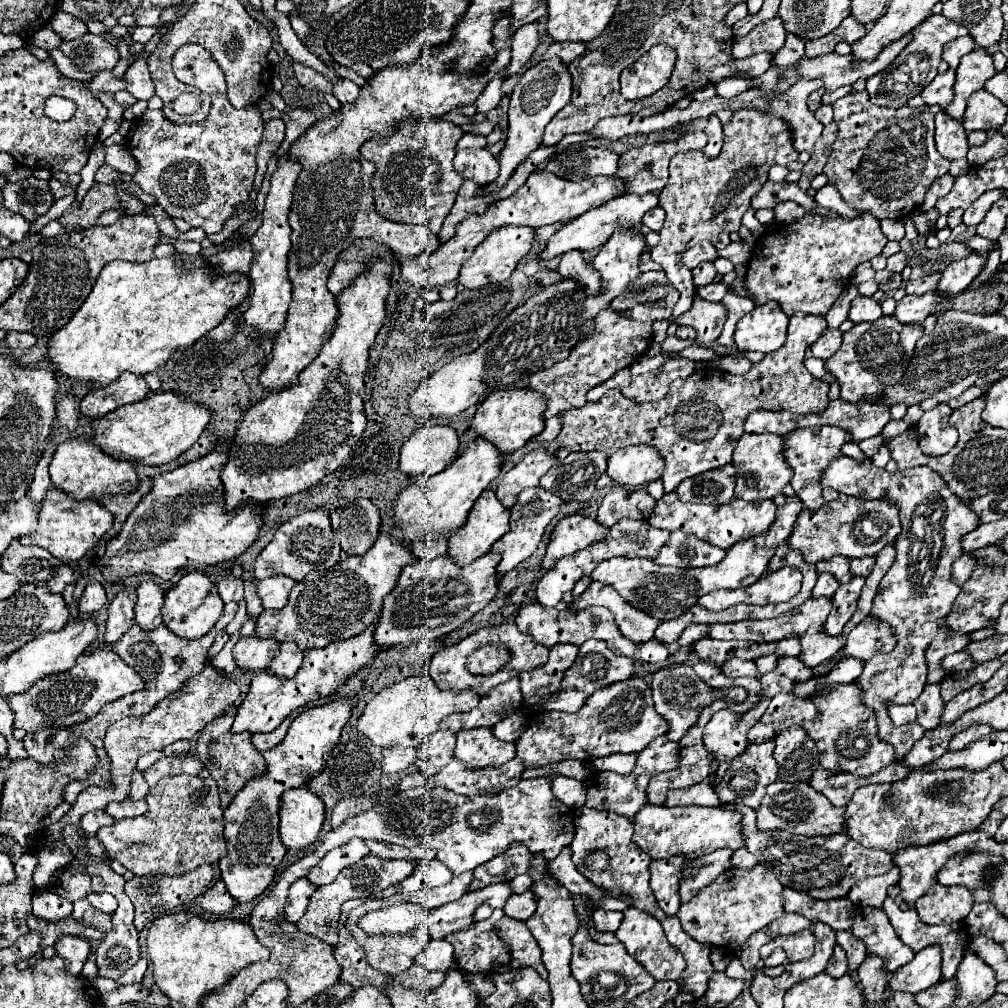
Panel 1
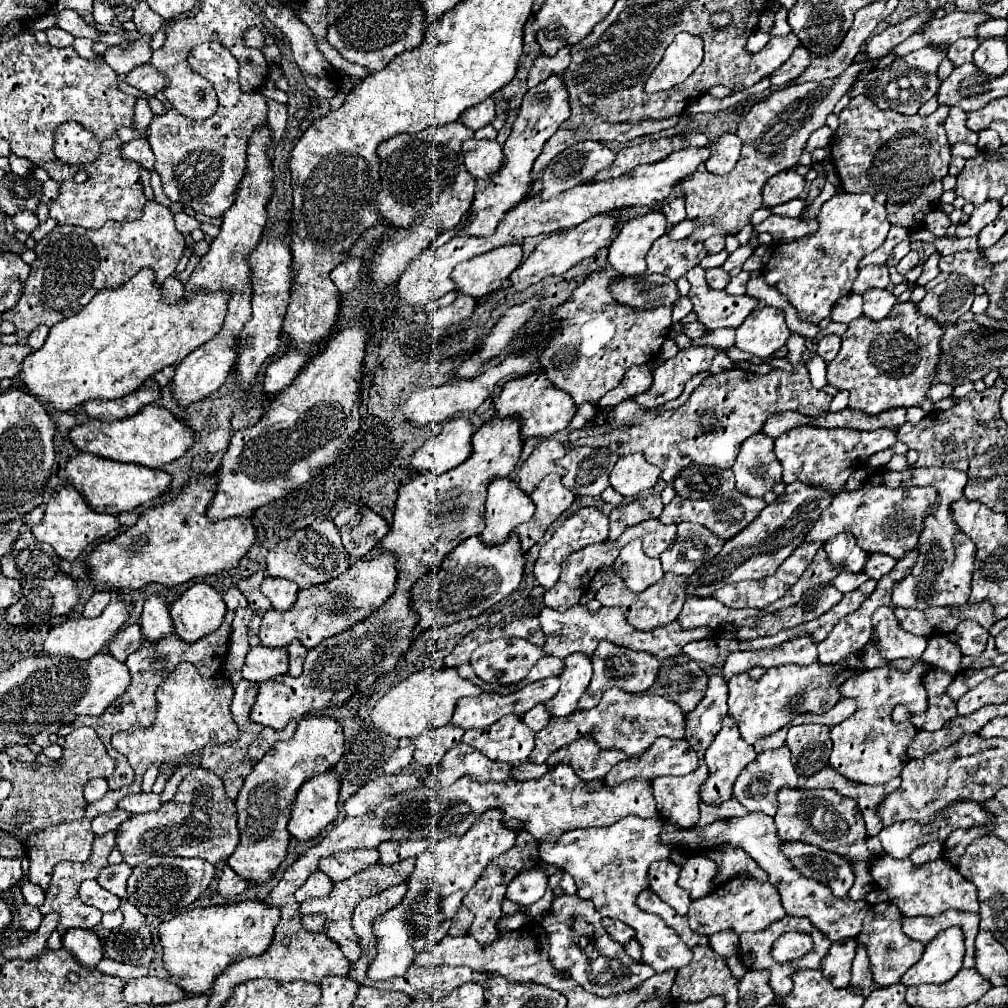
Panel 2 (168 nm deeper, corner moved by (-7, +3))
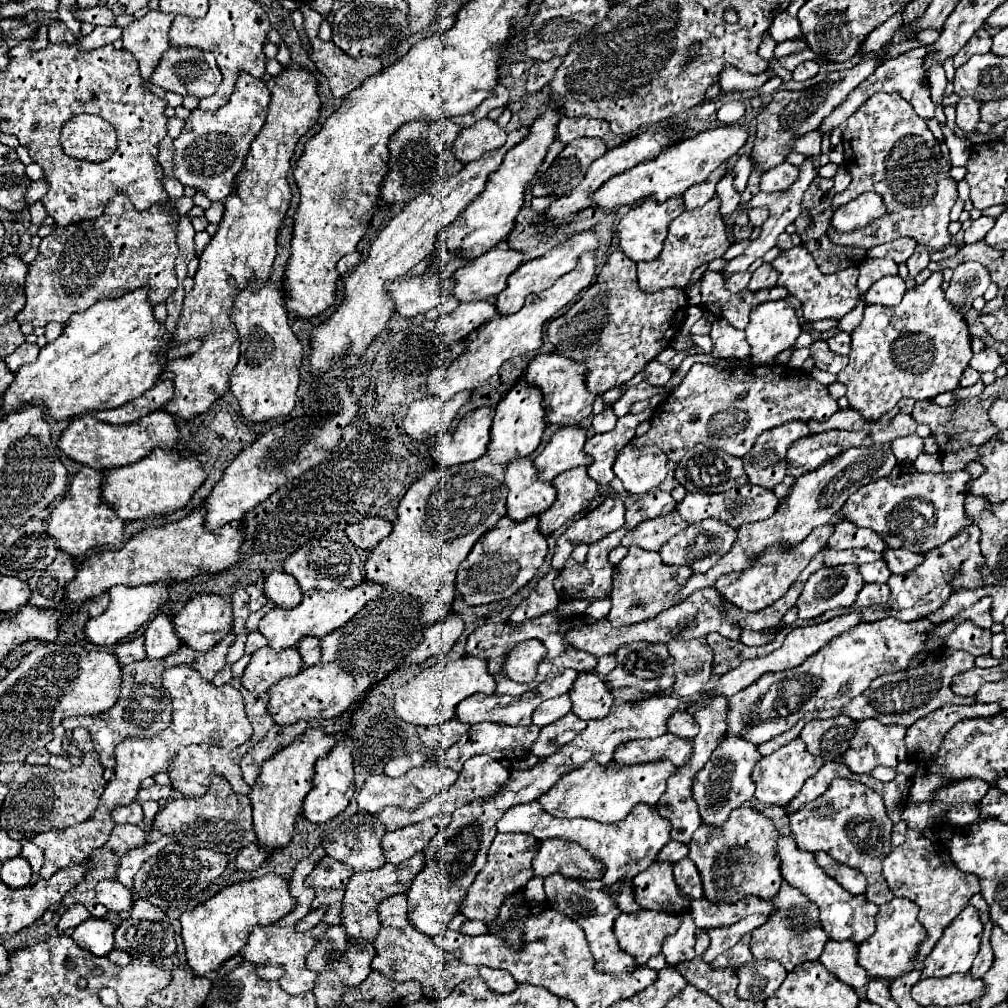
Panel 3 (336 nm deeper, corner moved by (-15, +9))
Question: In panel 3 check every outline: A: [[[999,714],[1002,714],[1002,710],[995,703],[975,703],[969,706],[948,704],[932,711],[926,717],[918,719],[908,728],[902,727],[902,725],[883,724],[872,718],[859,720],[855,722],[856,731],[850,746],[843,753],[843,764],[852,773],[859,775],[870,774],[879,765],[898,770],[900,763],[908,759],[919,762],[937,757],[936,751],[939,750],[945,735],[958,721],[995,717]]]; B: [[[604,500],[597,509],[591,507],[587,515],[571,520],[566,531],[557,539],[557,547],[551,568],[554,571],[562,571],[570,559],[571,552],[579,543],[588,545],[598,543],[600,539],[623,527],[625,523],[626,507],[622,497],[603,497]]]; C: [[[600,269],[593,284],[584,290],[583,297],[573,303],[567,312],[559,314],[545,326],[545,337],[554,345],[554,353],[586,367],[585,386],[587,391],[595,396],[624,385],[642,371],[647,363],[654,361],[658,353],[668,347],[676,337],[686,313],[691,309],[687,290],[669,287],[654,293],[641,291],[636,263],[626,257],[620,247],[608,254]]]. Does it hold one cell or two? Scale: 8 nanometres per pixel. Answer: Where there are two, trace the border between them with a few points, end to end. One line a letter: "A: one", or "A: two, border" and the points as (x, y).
A: two, border (907, 728), (904, 744), (909, 758)
B: one
C: one

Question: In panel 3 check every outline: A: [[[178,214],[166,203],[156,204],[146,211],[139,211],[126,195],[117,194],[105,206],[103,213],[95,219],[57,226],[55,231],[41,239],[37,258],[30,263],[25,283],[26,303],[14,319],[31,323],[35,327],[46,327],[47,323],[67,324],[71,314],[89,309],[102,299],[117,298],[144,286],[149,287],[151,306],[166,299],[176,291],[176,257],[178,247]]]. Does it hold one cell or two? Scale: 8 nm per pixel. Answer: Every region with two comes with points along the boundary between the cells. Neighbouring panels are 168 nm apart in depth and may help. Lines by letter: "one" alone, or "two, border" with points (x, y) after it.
A: one

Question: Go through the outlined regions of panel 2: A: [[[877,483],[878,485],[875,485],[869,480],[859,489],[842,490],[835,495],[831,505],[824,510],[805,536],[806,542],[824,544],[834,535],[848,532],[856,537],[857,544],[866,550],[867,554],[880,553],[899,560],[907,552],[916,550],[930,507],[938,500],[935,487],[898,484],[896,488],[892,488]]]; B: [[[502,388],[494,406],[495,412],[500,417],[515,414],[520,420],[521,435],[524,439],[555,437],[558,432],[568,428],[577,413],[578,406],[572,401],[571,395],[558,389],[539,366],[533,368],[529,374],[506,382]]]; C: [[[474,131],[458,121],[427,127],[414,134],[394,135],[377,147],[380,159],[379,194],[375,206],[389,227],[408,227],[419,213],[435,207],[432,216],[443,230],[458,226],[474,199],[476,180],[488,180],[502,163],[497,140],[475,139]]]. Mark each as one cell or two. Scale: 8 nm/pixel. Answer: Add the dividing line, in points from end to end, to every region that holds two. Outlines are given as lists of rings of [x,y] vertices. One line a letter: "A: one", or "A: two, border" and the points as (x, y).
A: one
B: one
C: two, border (473, 138), (467, 138), (460, 145), (460, 150), (463, 164), (475, 180)

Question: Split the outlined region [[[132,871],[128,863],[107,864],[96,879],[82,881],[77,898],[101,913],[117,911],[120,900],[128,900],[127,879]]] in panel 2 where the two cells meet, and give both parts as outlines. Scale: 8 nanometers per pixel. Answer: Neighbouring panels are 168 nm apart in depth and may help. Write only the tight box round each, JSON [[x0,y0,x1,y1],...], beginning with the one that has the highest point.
[[97,862,133,900],[77,879,120,913]]

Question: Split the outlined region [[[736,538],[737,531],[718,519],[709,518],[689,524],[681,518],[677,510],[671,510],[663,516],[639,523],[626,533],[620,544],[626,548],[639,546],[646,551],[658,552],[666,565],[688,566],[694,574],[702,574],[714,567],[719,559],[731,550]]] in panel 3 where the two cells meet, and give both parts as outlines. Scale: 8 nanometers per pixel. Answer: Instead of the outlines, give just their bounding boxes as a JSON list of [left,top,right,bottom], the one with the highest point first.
[[620,510,689,552],[659,519,737,574]]

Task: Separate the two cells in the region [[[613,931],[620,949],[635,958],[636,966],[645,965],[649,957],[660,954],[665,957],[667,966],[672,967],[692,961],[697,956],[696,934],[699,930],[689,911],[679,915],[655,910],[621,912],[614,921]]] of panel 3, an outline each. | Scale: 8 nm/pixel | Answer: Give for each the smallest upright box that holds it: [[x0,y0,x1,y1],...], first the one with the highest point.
[[613,910,680,966],[661,911,699,967]]

